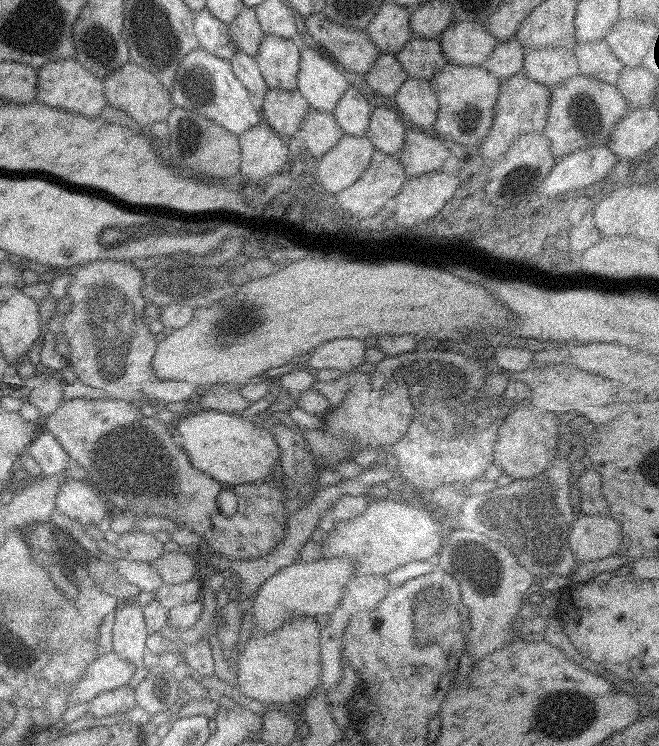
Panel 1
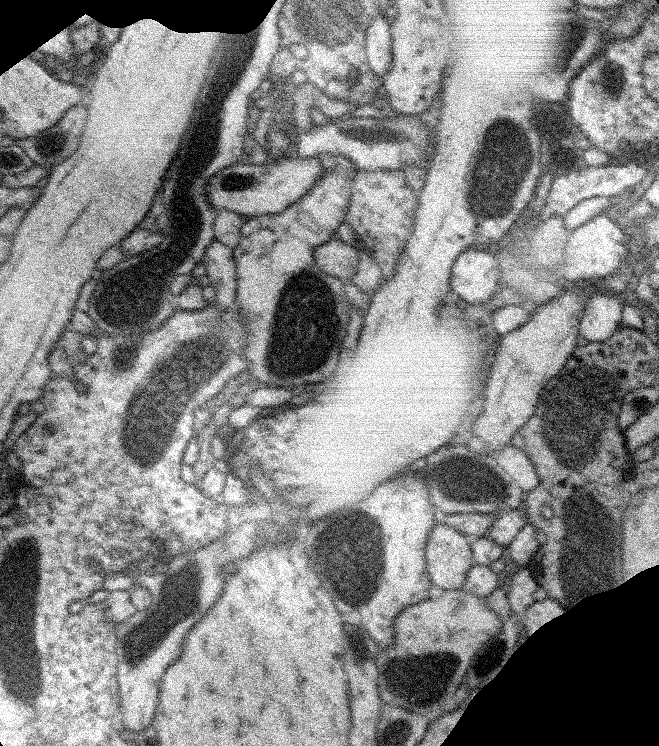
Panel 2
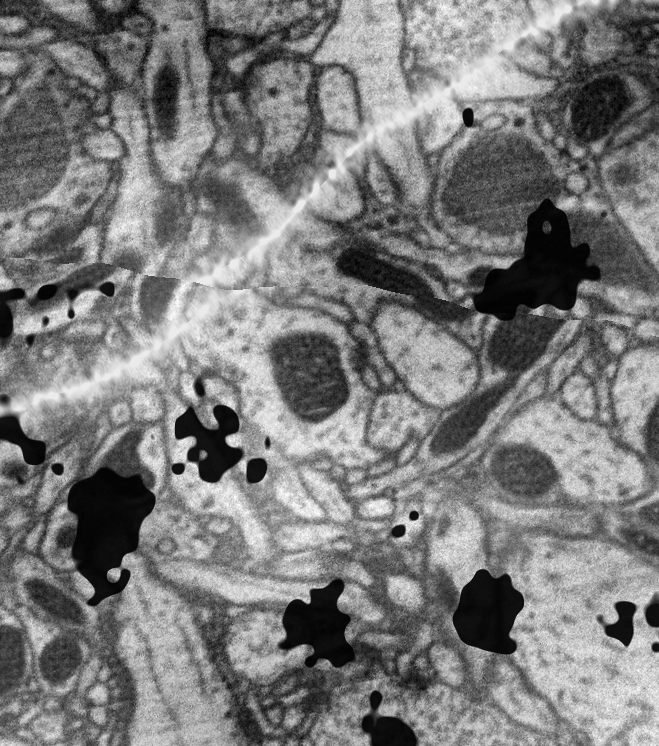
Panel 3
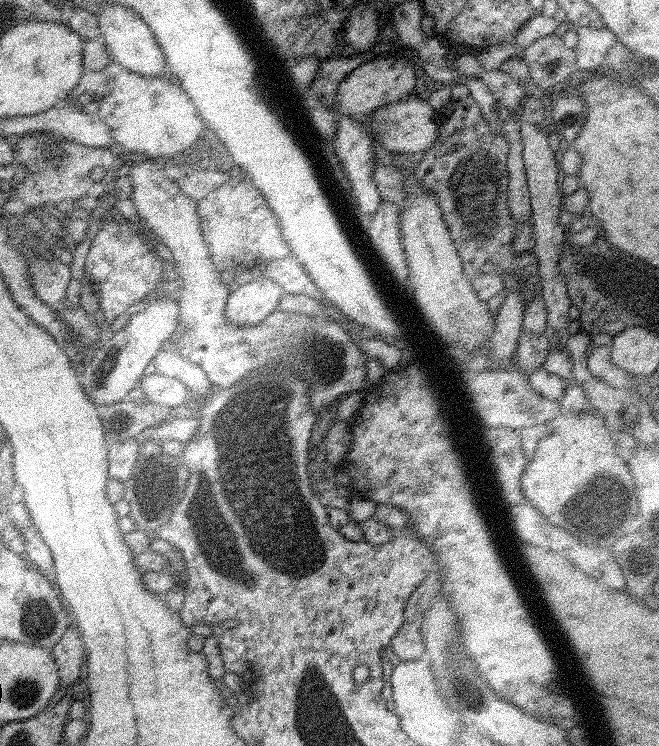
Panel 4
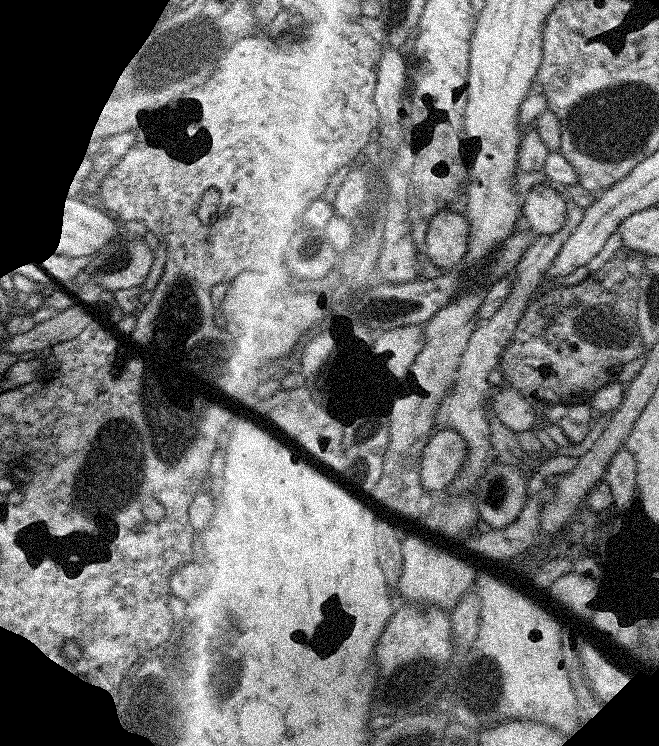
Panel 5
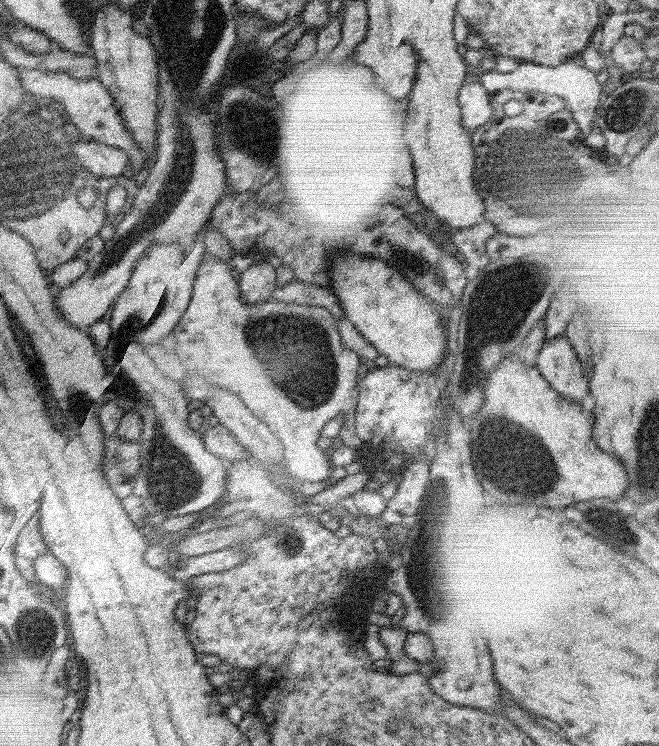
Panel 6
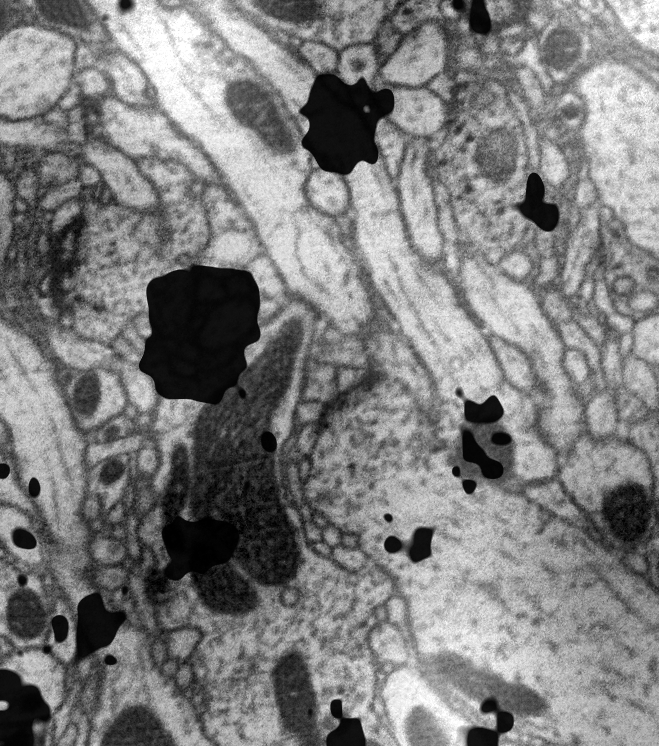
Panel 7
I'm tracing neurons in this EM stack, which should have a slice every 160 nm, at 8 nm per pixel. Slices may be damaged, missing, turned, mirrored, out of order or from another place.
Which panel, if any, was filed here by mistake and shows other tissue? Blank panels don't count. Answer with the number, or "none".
1

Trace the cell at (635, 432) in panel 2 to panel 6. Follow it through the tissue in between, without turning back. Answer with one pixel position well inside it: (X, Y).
(572, 82)

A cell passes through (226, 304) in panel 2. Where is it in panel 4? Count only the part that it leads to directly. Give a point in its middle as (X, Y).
(170, 392)

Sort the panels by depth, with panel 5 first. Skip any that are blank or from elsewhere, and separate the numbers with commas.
5, 7, 4, 2, 6, 3

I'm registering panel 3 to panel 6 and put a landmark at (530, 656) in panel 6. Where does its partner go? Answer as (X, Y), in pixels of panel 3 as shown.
(545, 661)

